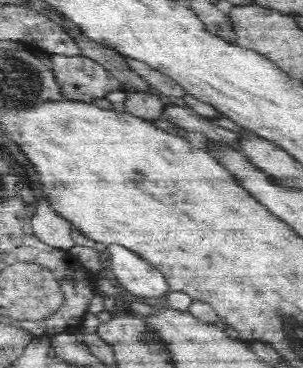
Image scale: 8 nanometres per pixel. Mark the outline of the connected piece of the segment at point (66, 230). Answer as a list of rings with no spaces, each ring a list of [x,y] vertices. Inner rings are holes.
[[[44,200],[37,202],[36,213],[30,221],[30,230],[36,239],[48,246],[68,251],[76,246],[72,238],[73,226],[62,220],[48,205]]]

